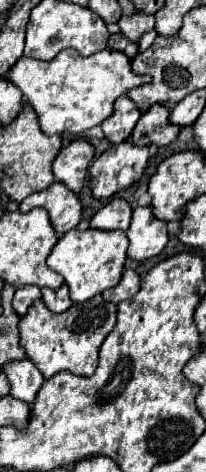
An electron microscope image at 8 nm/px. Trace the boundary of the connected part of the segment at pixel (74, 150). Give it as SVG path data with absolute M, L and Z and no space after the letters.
M76 139L64 147L54 161L54 177L74 193L82 191L86 169L94 159L94 147L86 139Z

